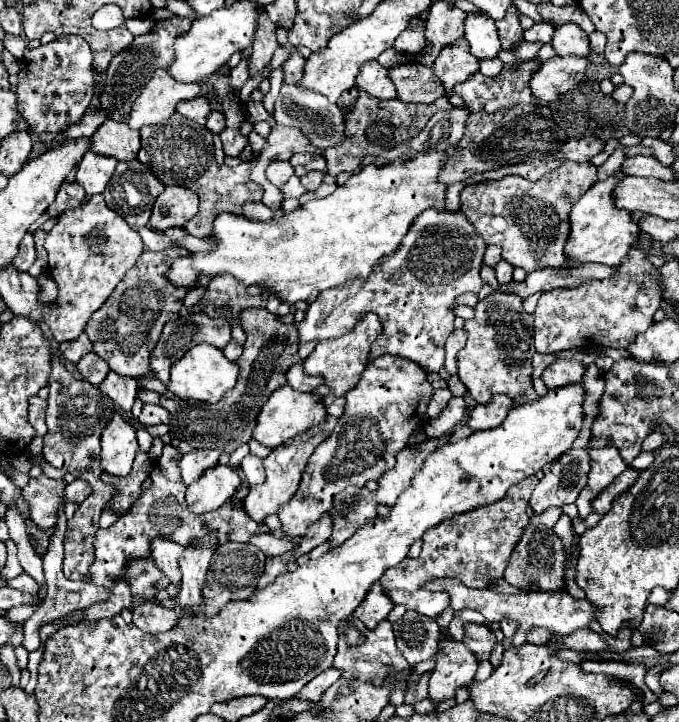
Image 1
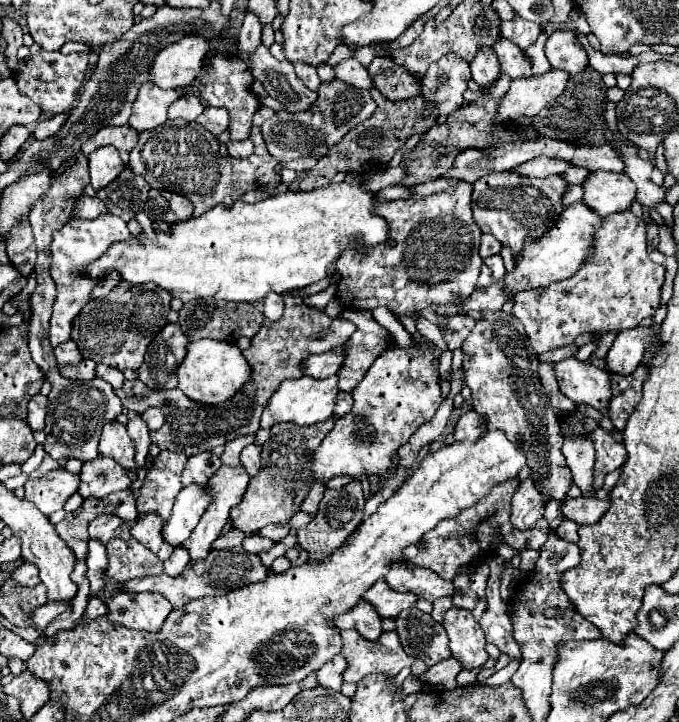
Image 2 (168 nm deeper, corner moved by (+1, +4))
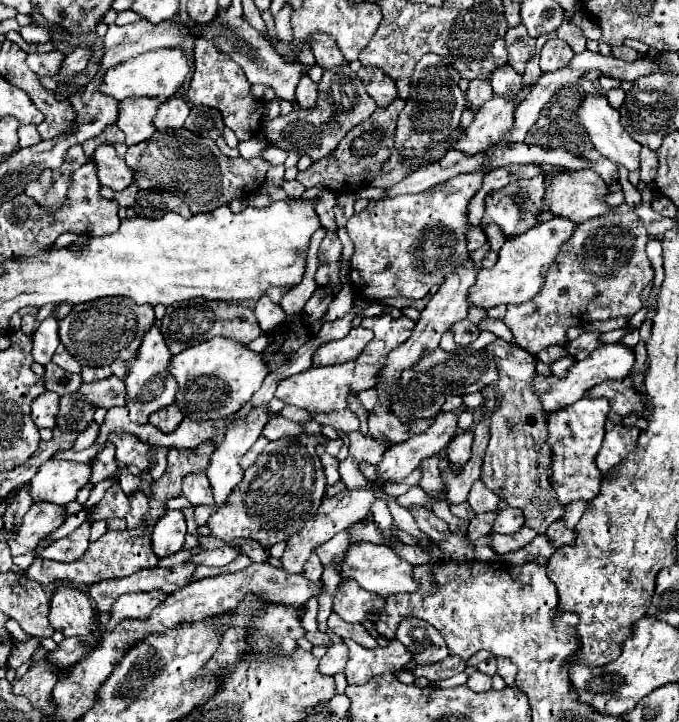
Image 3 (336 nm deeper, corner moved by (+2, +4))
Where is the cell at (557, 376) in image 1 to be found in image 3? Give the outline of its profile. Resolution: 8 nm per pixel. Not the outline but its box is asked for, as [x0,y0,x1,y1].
[586,378,644,416]

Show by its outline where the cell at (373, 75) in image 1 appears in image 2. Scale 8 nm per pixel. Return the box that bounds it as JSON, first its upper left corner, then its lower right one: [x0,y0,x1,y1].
[333,58,373,90]

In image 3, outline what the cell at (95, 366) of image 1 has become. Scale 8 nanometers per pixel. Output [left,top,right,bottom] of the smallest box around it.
[44,362,82,396]

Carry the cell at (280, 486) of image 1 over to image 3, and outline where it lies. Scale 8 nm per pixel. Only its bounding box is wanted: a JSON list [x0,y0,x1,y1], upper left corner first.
[208,434,342,548]

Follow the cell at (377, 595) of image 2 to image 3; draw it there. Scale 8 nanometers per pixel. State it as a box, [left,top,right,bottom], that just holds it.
[334,580,386,622]

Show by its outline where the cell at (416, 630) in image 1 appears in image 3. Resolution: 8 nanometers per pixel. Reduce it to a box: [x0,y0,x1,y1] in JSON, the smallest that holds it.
[396,618,448,666]

